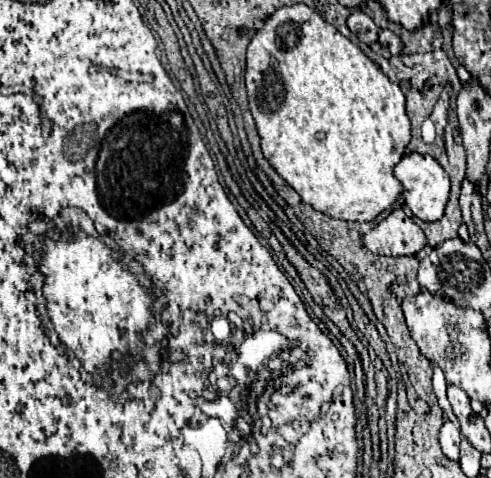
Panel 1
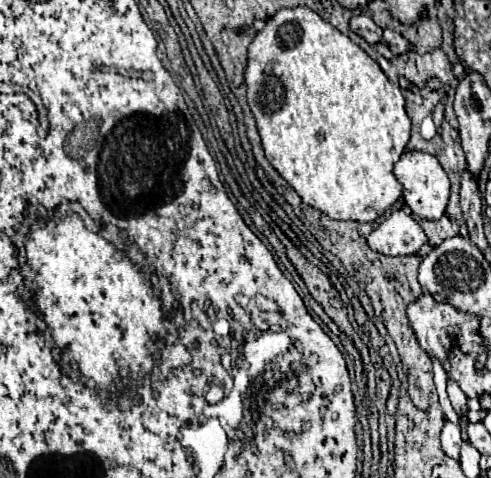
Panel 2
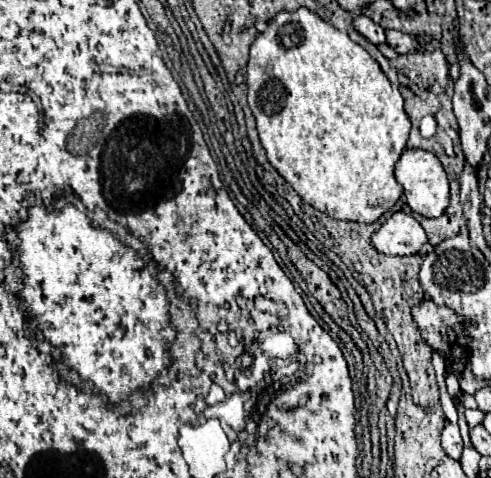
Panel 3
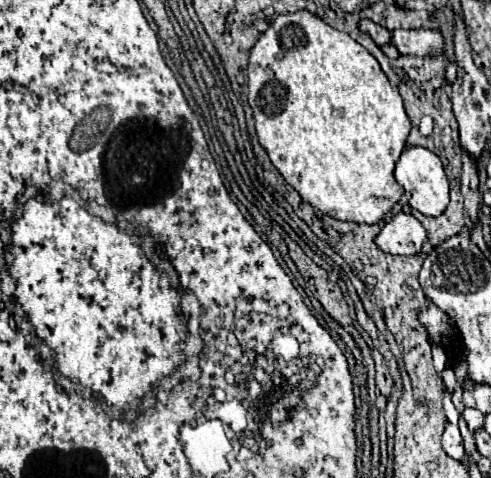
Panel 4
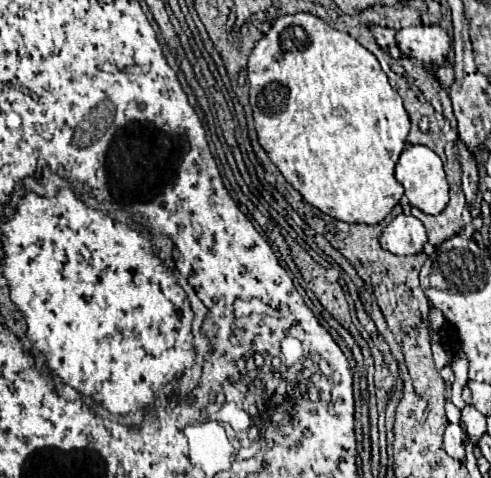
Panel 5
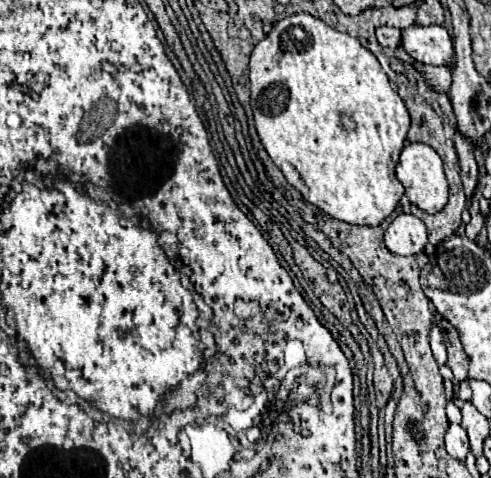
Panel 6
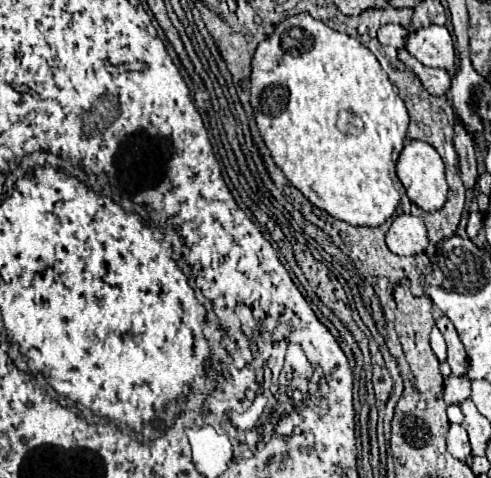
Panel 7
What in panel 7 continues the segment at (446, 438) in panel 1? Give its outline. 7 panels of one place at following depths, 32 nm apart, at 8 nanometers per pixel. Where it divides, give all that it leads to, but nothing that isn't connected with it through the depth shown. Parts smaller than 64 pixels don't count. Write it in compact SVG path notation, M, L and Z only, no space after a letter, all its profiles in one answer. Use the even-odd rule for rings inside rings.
M452 424L448 434L446 434L446 446L448 446L448 452L466 462L468 456L470 456L470 442L468 442L468 434L466 430L460 426L460 424Z

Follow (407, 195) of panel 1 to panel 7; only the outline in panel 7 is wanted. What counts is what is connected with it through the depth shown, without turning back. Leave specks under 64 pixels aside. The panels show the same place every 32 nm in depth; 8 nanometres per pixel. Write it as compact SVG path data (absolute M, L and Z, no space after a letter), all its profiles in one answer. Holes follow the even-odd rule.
M420 140L406 142L404 150L400 152L398 164L396 164L396 172L398 172L398 178L404 184L406 194L408 194L412 204L420 206L426 212L436 212L446 204L448 184L444 178L444 164L442 164L440 154L430 144L420 142Z

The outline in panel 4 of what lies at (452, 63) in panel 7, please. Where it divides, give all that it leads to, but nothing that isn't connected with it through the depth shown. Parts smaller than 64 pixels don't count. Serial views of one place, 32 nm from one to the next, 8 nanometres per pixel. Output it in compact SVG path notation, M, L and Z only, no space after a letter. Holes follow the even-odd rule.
M392 30L392 46L396 46L400 54L428 56L432 52L442 52L444 38L440 32L432 30Z

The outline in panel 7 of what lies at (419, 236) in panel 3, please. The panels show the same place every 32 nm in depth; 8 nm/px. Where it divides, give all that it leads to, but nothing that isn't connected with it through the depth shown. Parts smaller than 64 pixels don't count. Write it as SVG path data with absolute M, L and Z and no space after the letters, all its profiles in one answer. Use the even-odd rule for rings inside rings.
M412 214L396 216L386 234L386 246L398 256L414 256L424 252L428 238L422 218Z

